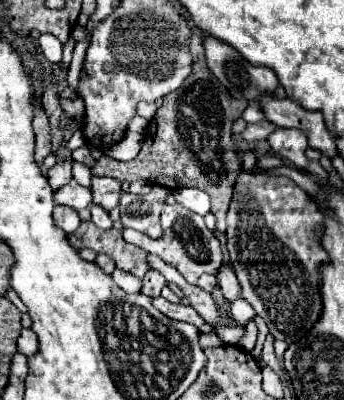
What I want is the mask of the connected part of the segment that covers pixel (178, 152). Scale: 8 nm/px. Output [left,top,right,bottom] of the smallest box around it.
[91,30,247,234]

